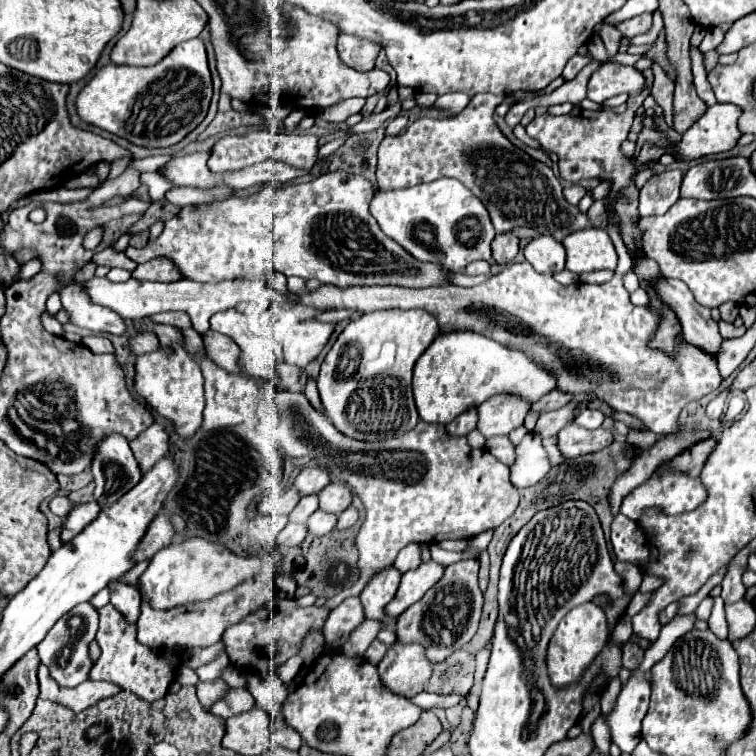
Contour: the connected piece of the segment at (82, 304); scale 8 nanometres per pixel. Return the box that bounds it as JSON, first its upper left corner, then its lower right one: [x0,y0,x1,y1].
[58,280,126,334]

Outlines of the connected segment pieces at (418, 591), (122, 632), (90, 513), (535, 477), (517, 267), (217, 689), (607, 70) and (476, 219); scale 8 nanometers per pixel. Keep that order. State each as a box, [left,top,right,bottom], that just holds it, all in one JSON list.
[[384,560,444,618],[88,604,180,702],[62,502,100,542],[510,432,550,488],[268,214,722,436],[196,678,228,710],[588,62,646,104],[370,178,494,272]]

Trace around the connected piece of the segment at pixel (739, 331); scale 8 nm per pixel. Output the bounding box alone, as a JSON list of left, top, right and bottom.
[718,320,746,338]

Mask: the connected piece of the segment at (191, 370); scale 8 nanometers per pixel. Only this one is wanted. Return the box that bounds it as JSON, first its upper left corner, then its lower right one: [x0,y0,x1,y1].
[134,318,204,438]

